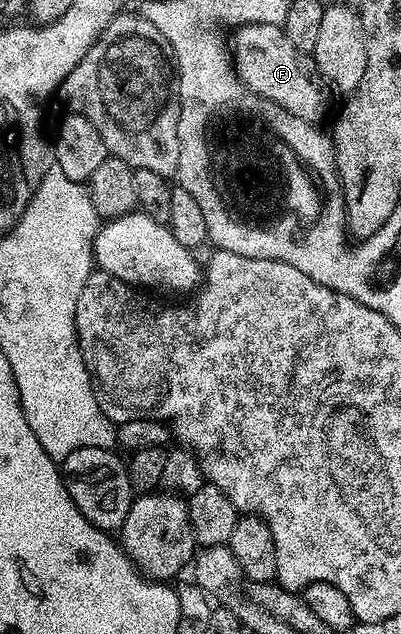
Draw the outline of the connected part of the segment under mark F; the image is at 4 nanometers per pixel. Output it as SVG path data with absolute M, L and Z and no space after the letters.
M242 24L240 27L236 29L237 32L233 36L233 52L231 51L231 64L237 73L238 80L241 81L242 85L246 89L249 88L254 92L257 96L262 96L262 101L278 104L279 106L283 106L285 110L287 110L291 115L295 118L299 118L300 120L307 120L310 122L321 122L317 120L321 120L325 116L325 111L329 108L329 100L325 97L325 92L327 93L326 85L323 83L323 77L320 72L317 71L317 65L313 62L313 57L308 52L300 52L298 48L295 46L291 46L291 42L287 38L287 34L285 33L284 27L280 24Z

